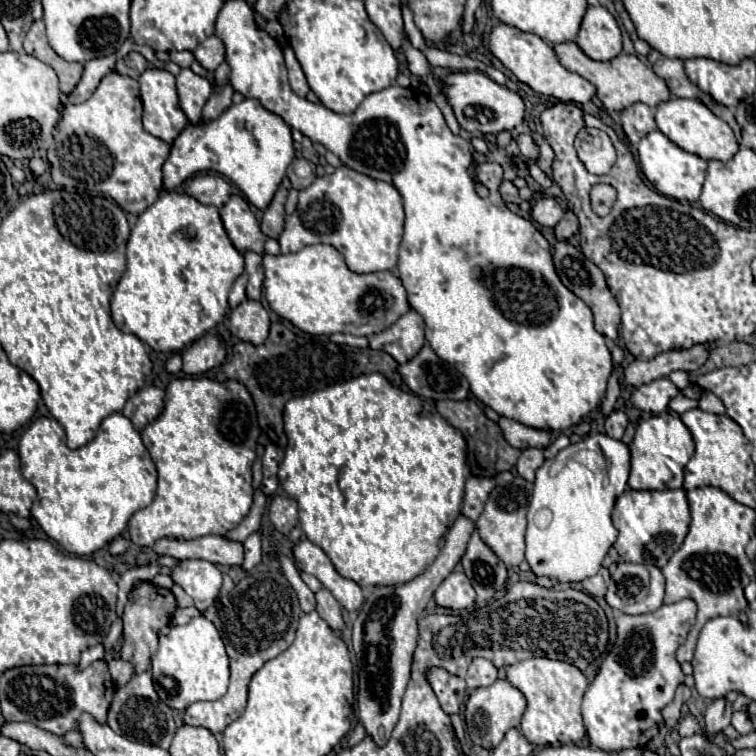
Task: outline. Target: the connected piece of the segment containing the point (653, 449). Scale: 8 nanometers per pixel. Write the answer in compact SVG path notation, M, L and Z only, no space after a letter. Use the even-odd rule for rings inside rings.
M668 412L651 415L649 418L641 419L636 426L636 435L630 445L632 451L632 471L628 479L630 489L680 489L684 481L684 467L694 455L694 439L686 425L680 421L680 417L672 417Z

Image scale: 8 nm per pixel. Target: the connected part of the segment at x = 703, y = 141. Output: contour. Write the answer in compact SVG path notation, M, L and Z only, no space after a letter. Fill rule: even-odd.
M672 97L668 101L662 101L656 107L656 125L658 129L678 147L682 147L684 151L690 151L706 161L710 159L718 159L718 161L728 161L734 157L734 153L738 151L738 141L732 133L732 129L728 127L726 121L718 119L702 101L698 99L680 99L680 97Z

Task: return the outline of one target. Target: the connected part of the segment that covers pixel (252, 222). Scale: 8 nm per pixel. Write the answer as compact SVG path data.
M232 195L230 201L220 209L220 217L224 221L224 227L230 235L232 245L240 251L254 251L254 253L264 253L264 243L266 237L260 231L260 225L250 211L250 205L244 197Z

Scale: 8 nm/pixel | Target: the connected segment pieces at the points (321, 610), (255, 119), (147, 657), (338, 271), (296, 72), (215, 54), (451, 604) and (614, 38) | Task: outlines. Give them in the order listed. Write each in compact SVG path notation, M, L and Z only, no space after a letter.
M320 589L316 593L316 601L318 601L318 615L334 629L334 631L342 631L344 629L344 619L342 619L342 607L340 603L334 599L334 595L328 589Z
M242 99L230 105L220 117L188 123L182 129L176 141L172 141L170 155L162 165L164 187L172 191L194 173L216 171L228 177L254 207L266 209L294 159L292 143L290 127L280 115L264 109L258 99Z
M150 581L136 583L136 587L128 593L128 603L122 615L124 635L122 635L120 657L132 661L136 665L136 673L142 673L151 668L152 653L156 653L156 645L158 645L158 629L170 623L170 617L174 611L176 611L176 599L172 591L160 589Z
M310 245L300 249L298 253L290 255L264 255L262 257L266 281L264 281L264 295L274 313L278 313L282 319L288 319L294 327L298 327L304 333L310 335L332 335L332 333L350 333L350 335L366 336L374 335L378 331L384 331L392 323L396 323L406 311L410 311L406 289L390 271L378 271L378 273L354 273L346 267L346 261L342 259L342 253L330 245Z
M284 47L284 59L286 59L286 67L288 67L288 77L290 77L290 87L298 97L306 97L306 93L310 91L308 83L306 83L306 75L298 63L298 59L294 57L294 51L290 47Z
M212 35L212 37L208 37L204 43L200 43L200 45L194 49L194 57L196 57L196 61L198 61L204 69L214 71L214 69L224 61L224 57L226 57L224 43L222 43L216 35Z
M452 573L442 581L438 591L434 593L434 601L438 607L446 609L466 609L476 601L476 591L470 579L464 573Z
M588 7L576 45L594 61L610 61L622 53L622 33L616 19L602 7Z

